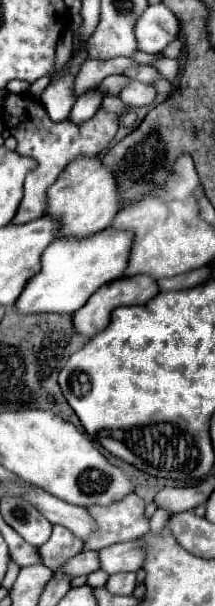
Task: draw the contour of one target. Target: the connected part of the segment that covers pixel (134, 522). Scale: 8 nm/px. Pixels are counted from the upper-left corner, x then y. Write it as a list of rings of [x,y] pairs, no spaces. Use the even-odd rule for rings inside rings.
[[[135,493],[109,507],[89,507],[89,513],[99,523],[97,535],[85,541],[85,549],[99,551],[101,547],[135,541],[149,533],[149,519],[145,517],[145,503]]]

